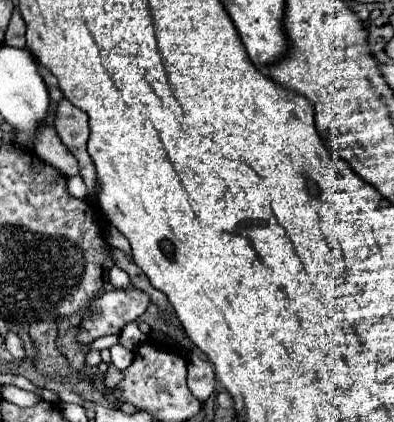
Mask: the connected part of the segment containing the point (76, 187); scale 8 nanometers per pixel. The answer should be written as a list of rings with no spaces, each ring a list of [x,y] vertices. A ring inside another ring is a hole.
[[[79,175],[68,178],[67,188],[69,188],[69,194],[71,194],[71,196],[75,196],[75,198],[83,198],[83,200],[97,202],[97,198],[95,198],[95,196],[89,196],[89,194],[87,194],[85,184],[83,184],[83,179]]]

